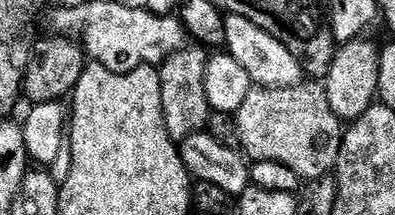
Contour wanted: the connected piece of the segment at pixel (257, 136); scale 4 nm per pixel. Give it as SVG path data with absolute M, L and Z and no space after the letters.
M252 87L238 112L234 113L233 120L239 131L238 147L248 161L280 164L293 175L300 176L304 182L310 182L334 173L345 128L340 118L330 109L323 90L303 91L302 87Z

